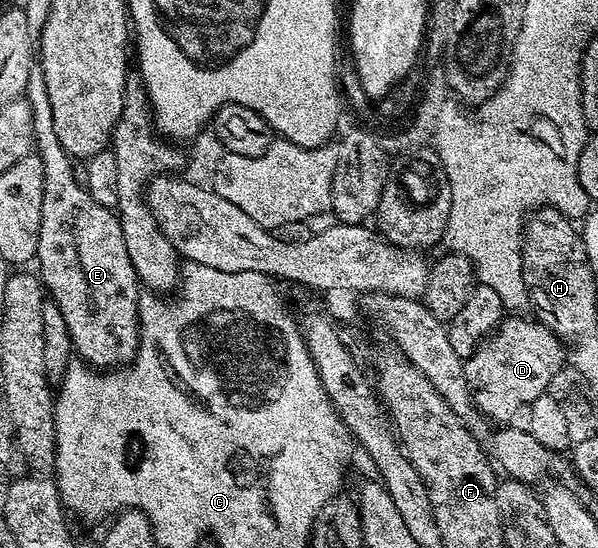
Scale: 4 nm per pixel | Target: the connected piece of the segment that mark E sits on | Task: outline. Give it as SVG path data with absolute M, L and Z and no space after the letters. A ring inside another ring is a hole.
M37 65L32 67L29 73L29 85L27 86L26 101L29 109L33 113L33 137L35 138L34 154L41 157L41 165L43 166L43 196L41 197L41 233L37 241L37 249L35 250L35 259L39 268L37 274L43 280L43 286L48 292L51 291L57 297L59 308L61 309L61 317L65 317L65 325L69 325L69 337L74 354L78 356L82 362L96 369L118 369L127 366L134 359L137 349L139 348L139 297L141 294L141 284L139 274L133 269L133 261L129 261L129 249L125 249L125 233L119 224L119 216L114 210L105 205L97 205L97 201L93 201L93 197L88 193L86 186L75 176L76 164L73 162L72 156L68 155L65 148L61 145L61 141L57 137L57 128L53 126L53 107L49 105L49 93L45 89L45 73Z

